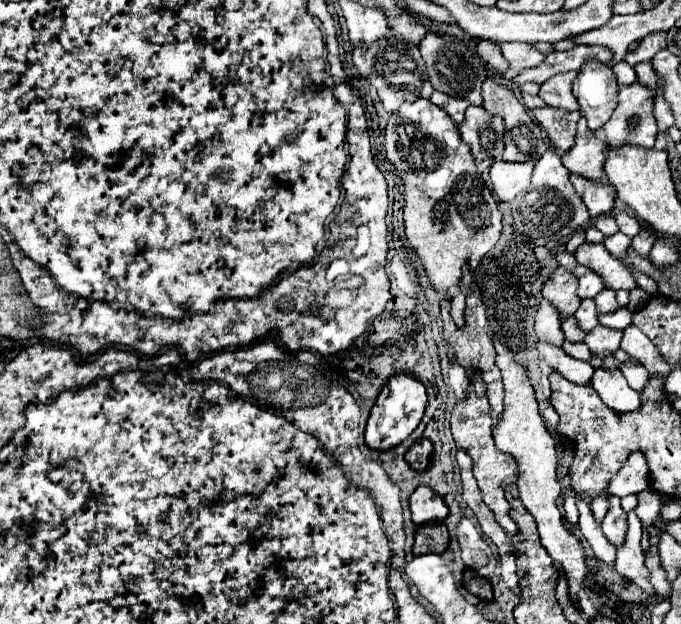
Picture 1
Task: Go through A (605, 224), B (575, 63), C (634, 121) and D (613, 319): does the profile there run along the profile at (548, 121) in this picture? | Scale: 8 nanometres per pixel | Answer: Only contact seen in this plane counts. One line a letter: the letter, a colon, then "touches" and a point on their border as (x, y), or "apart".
A: apart
B: apart
C: apart
D: apart

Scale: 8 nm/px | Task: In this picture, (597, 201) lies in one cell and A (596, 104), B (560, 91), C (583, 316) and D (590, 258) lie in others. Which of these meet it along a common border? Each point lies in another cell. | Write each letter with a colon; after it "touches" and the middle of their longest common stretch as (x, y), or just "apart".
A: apart
B: apart
C: apart
D: apart

